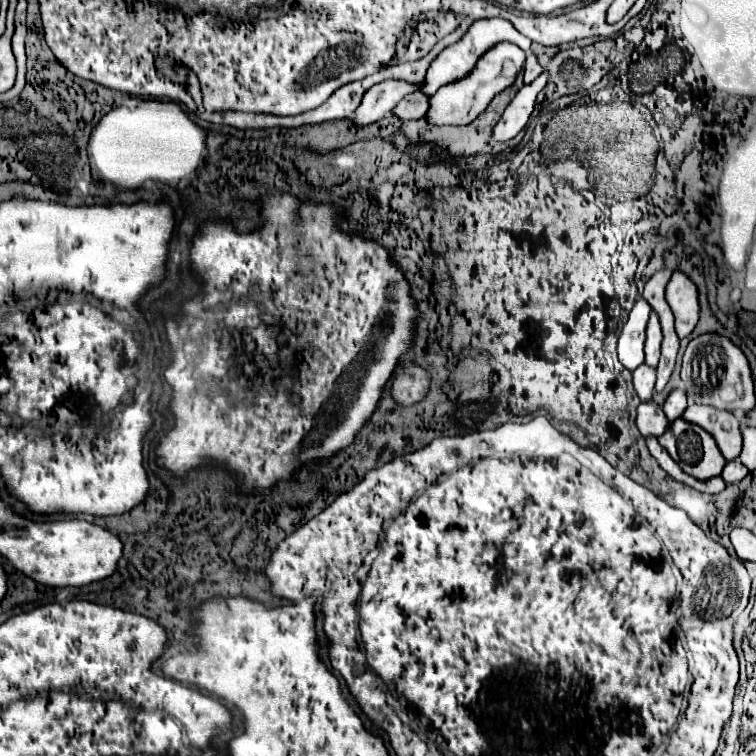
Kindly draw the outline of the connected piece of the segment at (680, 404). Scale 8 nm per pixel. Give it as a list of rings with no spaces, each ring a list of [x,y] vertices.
[[[676,388],[670,392],[670,396],[666,398],[664,406],[662,406],[668,422],[674,422],[676,418],[680,418],[686,410],[686,398],[684,398],[684,390],[682,388]]]

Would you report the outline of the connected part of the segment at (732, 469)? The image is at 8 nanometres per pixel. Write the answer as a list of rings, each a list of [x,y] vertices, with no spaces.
[[[740,460],[728,462],[722,470],[722,478],[724,478],[726,484],[738,484],[746,474],[748,474],[748,468]]]

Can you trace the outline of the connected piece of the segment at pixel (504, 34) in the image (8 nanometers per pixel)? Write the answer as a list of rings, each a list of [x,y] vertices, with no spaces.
[[[484,18],[484,20],[476,20],[476,22],[468,28],[468,32],[464,34],[464,38],[462,38],[460,42],[444,48],[444,50],[432,60],[432,64],[430,64],[428,72],[426,72],[426,78],[424,78],[424,86],[420,88],[420,92],[426,94],[426,96],[434,96],[434,94],[438,92],[438,88],[446,86],[448,82],[452,84],[452,82],[458,82],[458,80],[466,78],[466,76],[474,70],[478,58],[480,58],[482,54],[486,54],[492,46],[500,44],[500,42],[518,44],[518,48],[522,48],[524,52],[528,52],[528,50],[530,50],[530,44],[532,44],[526,36],[522,36],[520,32],[516,32],[514,26],[512,26],[508,20],[504,20],[504,18]]]

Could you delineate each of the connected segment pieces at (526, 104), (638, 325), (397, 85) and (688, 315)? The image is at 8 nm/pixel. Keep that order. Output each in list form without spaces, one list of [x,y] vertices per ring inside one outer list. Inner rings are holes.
[[[544,72],[536,78],[536,82],[532,82],[532,86],[524,86],[518,90],[518,94],[506,106],[502,118],[492,128],[492,140],[494,142],[506,142],[506,140],[514,138],[526,126],[526,122],[532,114],[536,96],[546,86],[546,82],[548,82],[548,74]]]
[[[638,298],[618,340],[618,360],[630,372],[634,372],[644,362],[644,332],[648,316],[648,304],[642,298]]]
[[[380,82],[372,86],[364,94],[360,106],[356,108],[352,116],[352,124],[368,126],[368,124],[378,122],[380,118],[392,112],[392,106],[396,106],[396,102],[404,98],[404,94],[410,94],[412,90],[418,90],[418,88],[420,86],[404,86],[402,82]]]
[[[674,272],[666,286],[666,302],[676,320],[676,334],[686,338],[694,330],[700,314],[698,290],[694,282],[682,272]]]

